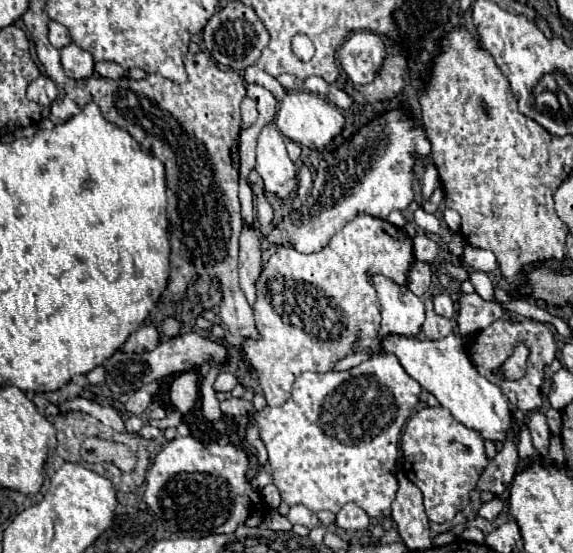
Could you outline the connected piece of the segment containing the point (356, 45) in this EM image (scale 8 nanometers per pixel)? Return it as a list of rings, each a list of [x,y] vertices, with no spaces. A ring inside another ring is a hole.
[[[371,31],[353,33],[339,49],[339,61],[343,71],[353,83],[359,85],[371,83],[377,77],[385,57],[387,51],[381,35]]]

